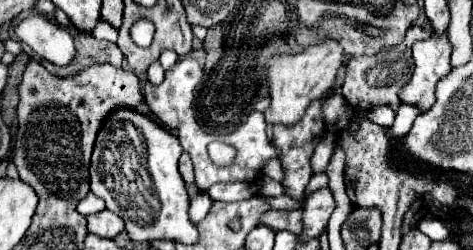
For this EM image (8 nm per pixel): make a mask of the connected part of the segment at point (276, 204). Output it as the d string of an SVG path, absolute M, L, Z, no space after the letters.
M259 193L259 196L270 205L271 209L298 209L304 205L304 201L289 199L286 194L276 198L264 196L262 193Z

